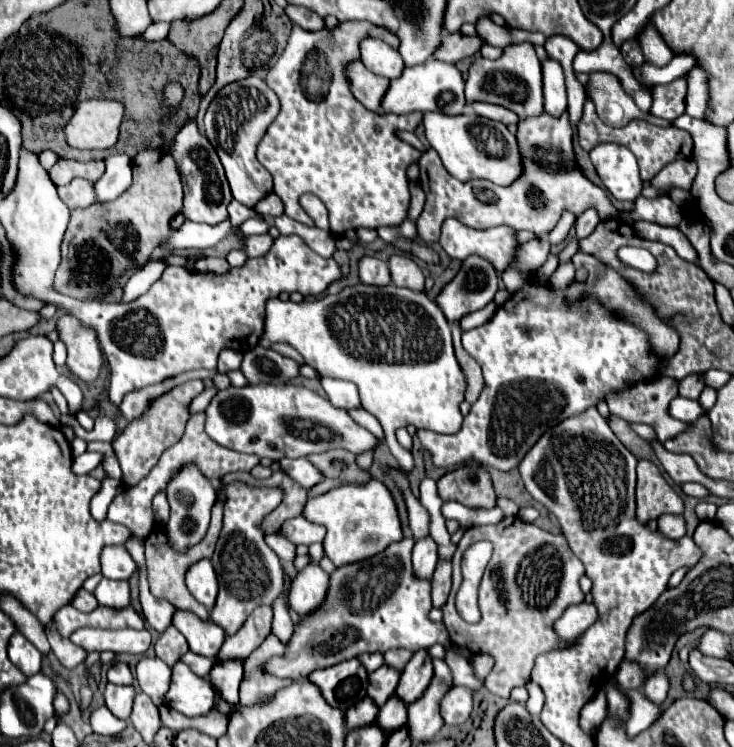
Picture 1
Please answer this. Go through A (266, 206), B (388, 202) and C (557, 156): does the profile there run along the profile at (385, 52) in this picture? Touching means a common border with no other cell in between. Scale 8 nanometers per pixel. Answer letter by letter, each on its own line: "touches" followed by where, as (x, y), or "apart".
A: apart
B: touches (381, 40)
C: apart

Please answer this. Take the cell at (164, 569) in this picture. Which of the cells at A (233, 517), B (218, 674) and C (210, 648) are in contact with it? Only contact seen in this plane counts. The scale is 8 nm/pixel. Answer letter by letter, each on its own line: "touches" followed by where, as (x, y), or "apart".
A: touches (221, 526)
B: apart
C: touches (194, 613)

